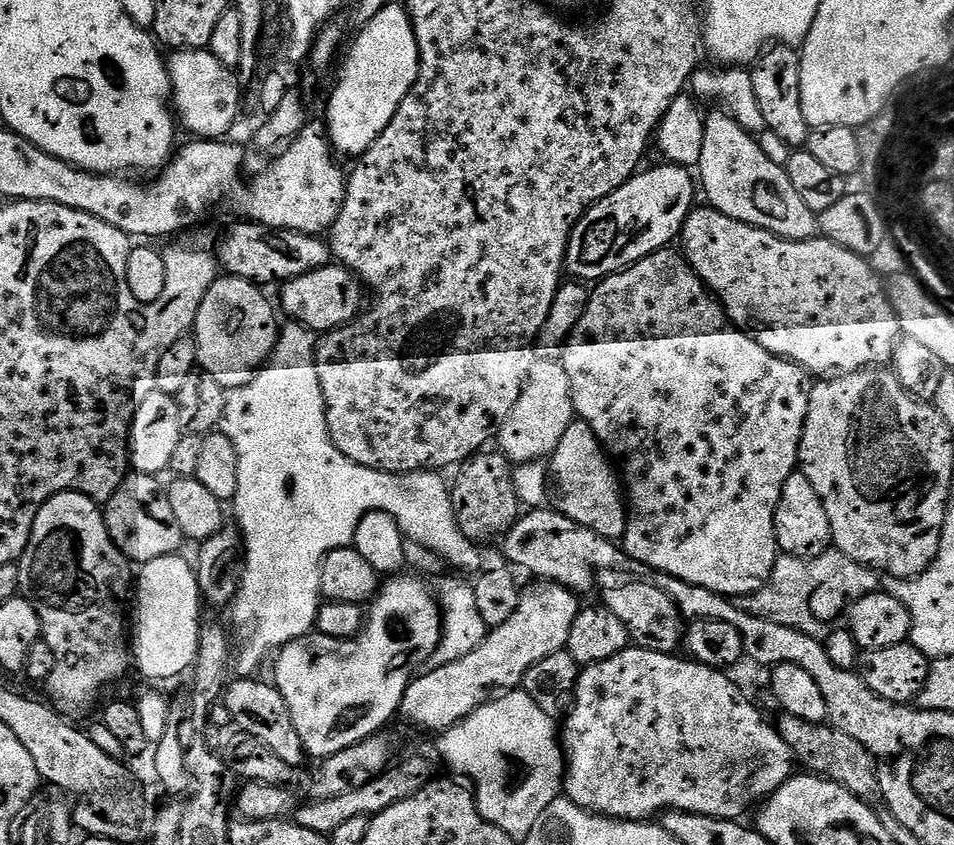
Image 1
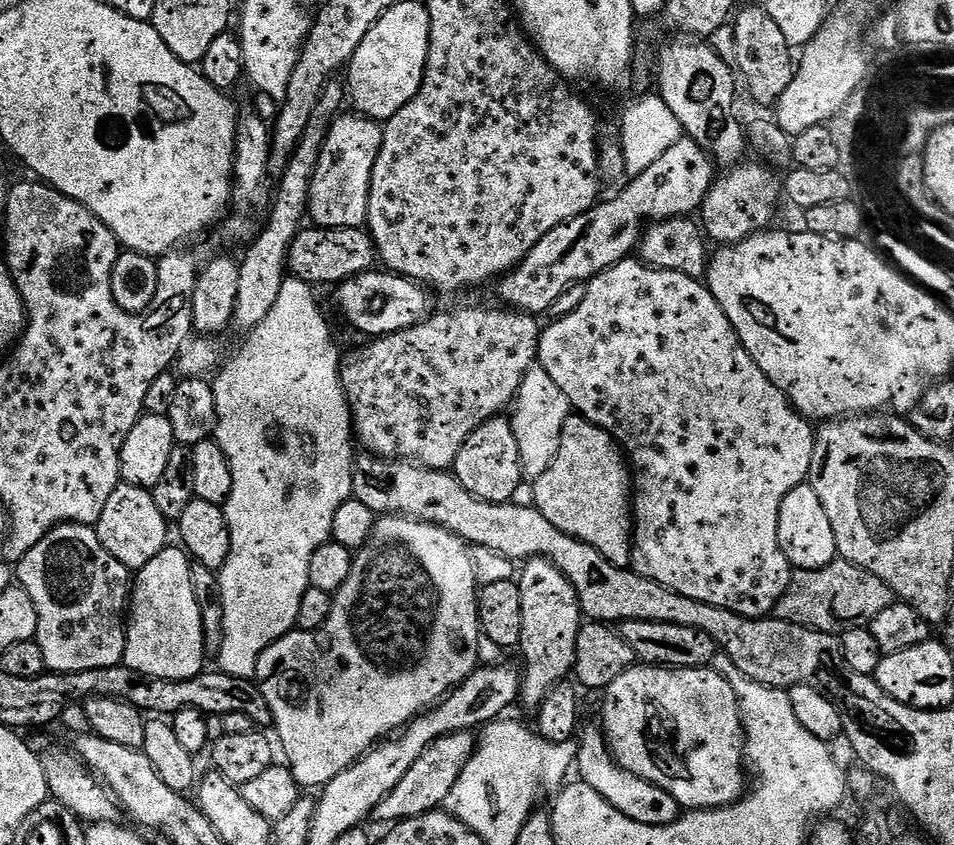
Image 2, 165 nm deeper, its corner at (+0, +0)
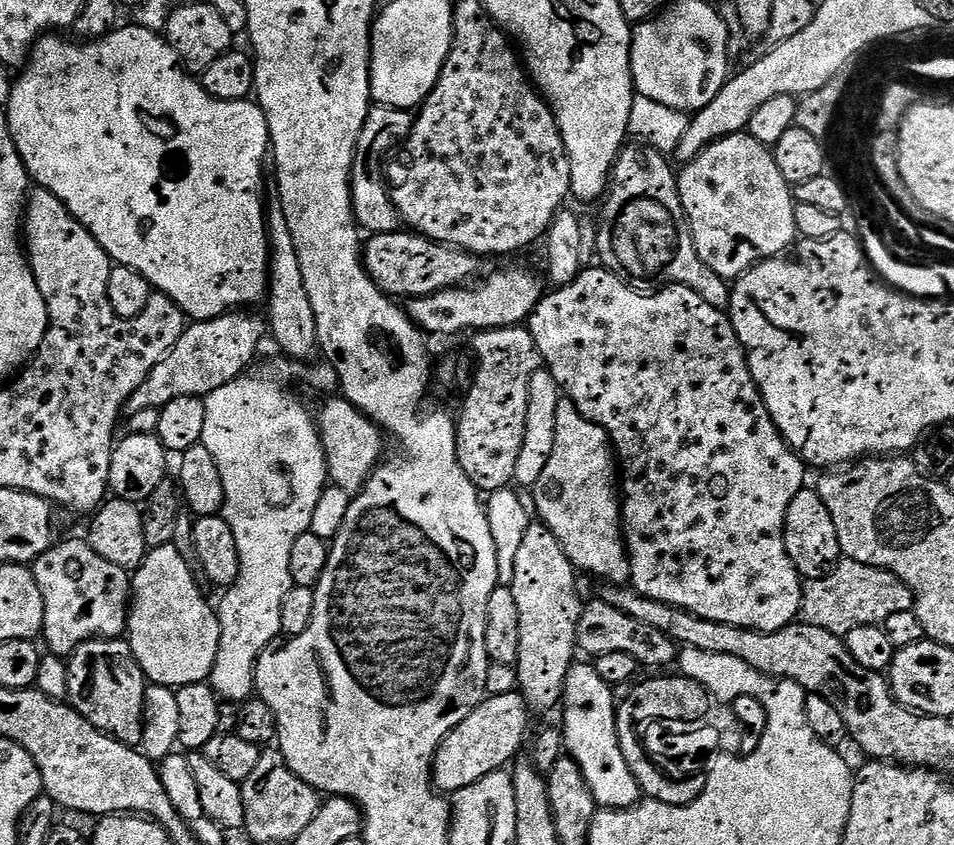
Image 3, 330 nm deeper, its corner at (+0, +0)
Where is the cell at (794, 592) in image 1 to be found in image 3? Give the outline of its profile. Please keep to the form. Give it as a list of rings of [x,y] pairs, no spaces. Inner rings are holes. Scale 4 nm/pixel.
[[[842,558],[834,566],[834,570],[830,570],[830,574],[817,580],[804,580],[803,586],[799,619],[841,638],[848,636],[850,630],[858,626],[883,626],[890,614],[914,608],[912,591],[902,578],[898,578],[890,570],[866,566],[847,558]]]

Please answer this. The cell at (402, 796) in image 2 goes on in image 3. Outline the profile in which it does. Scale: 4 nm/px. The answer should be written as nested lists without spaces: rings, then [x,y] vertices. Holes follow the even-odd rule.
[[[519,691],[488,696],[438,746],[432,763],[433,785],[441,793],[454,794],[466,786],[474,786],[486,774],[507,769],[523,753],[520,751],[528,740],[532,719],[533,713]]]

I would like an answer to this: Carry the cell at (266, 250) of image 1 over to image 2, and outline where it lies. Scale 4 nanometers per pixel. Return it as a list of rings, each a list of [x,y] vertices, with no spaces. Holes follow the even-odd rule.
[[[305,226],[294,238],[288,251],[287,271],[313,286],[332,284],[354,278],[377,267],[376,244],[364,228],[318,228]]]

